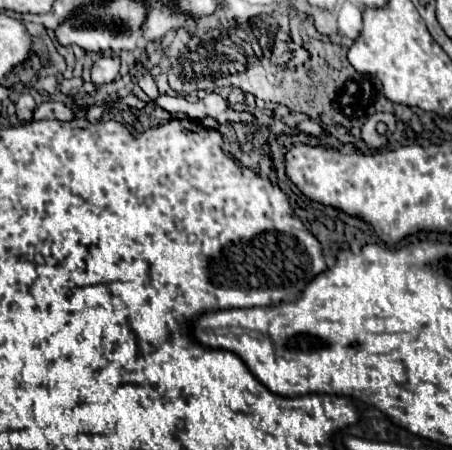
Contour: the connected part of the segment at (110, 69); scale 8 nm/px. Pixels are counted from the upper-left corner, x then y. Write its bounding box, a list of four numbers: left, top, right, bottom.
[90,57,120,87]

